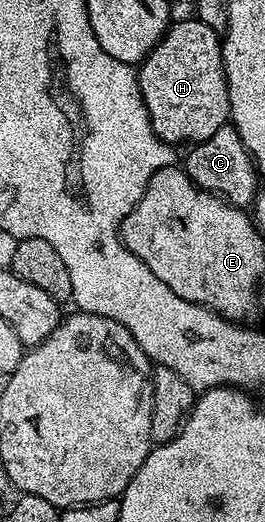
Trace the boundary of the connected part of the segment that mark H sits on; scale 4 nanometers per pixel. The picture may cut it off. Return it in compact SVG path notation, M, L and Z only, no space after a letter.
M176 19L137 68L149 122L155 133L172 146L179 146L182 140L198 142L209 138L231 119L223 40L205 22L190 19Z

